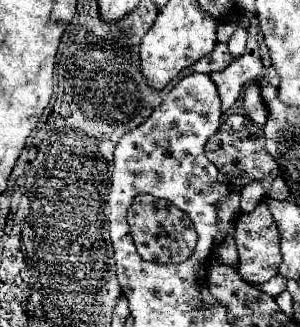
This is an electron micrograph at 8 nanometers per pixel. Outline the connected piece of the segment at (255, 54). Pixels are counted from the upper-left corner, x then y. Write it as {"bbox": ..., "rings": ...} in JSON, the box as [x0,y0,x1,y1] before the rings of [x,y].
{"bbox":[211,18,279,112],"rings":[[[251,18],[251,28],[249,28],[249,38],[247,38],[247,52],[239,58],[235,58],[225,70],[213,72],[211,78],[215,80],[221,100],[223,100],[223,112],[229,110],[235,100],[241,96],[241,90],[249,82],[257,80],[267,80],[269,84],[277,86],[279,76],[271,66],[265,66],[261,60],[261,50],[257,42],[257,18]]]}

